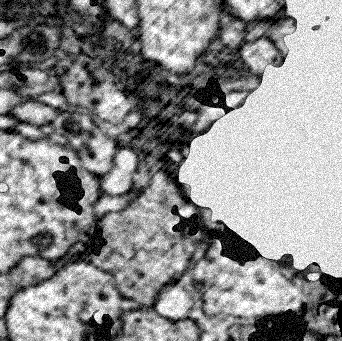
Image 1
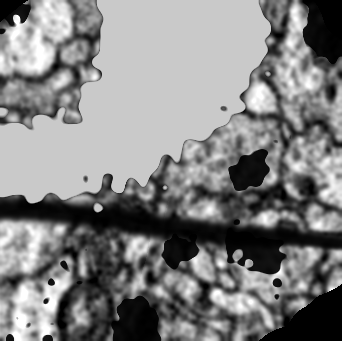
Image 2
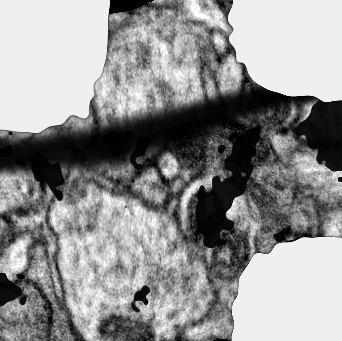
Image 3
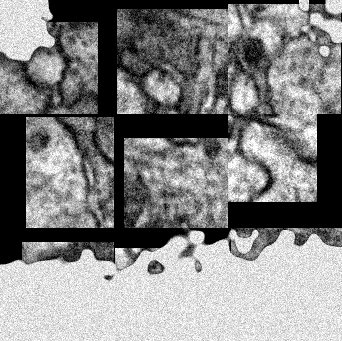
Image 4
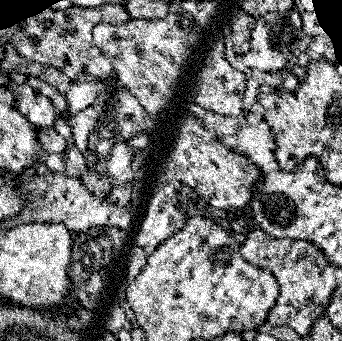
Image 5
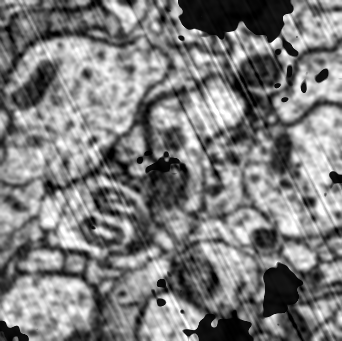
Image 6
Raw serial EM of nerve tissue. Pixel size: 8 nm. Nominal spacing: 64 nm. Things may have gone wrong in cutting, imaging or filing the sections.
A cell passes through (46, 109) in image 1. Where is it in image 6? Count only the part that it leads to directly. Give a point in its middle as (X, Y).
(304, 258)

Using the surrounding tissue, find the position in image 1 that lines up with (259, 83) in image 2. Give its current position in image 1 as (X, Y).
(180, 310)

